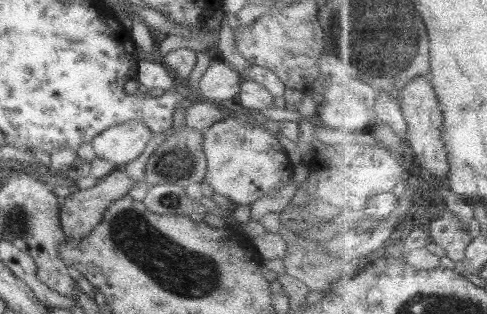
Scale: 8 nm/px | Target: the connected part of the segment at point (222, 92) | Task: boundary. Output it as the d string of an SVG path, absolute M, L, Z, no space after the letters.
M214 59L199 83L198 97L214 103L236 98L243 78L237 68L223 59Z

